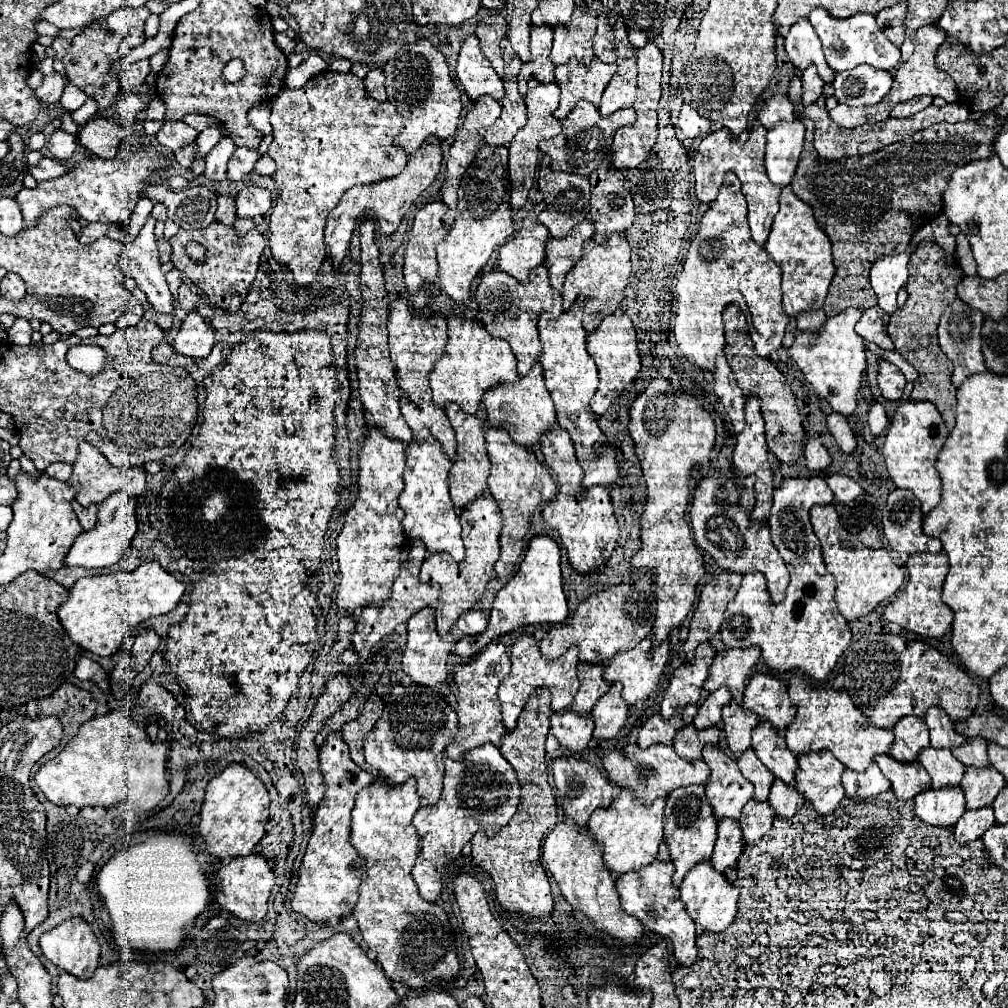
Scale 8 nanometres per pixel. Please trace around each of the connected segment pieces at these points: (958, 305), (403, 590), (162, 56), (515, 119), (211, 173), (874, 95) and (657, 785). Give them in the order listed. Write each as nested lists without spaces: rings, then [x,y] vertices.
[[[955,299],[943,313],[941,321],[939,321],[939,347],[941,351],[953,361],[955,371],[953,371],[953,383],[955,387],[961,387],[963,381],[969,375],[975,373],[983,373],[987,371],[985,361],[983,361],[983,353],[981,353],[981,327],[983,327],[983,315],[975,309],[971,309],[967,303],[963,303],[961,299]]]
[[[413,541],[411,551],[409,551],[409,557],[407,557],[407,561],[403,561],[401,573],[399,573],[399,577],[393,583],[393,595],[389,597],[389,601],[385,601],[385,605],[381,605],[381,607],[369,605],[369,607],[363,609],[361,619],[357,621],[357,627],[355,627],[355,633],[353,633],[353,647],[355,647],[357,655],[359,655],[359,663],[361,665],[367,663],[367,659],[371,655],[371,649],[383,637],[391,635],[399,623],[407,623],[423,607],[435,607],[437,605],[439,585],[423,585],[419,581],[419,569],[421,569],[423,561],[425,561],[425,547],[423,547],[423,543],[415,543]]]
[[[161,49],[159,53],[155,53],[155,55],[149,59],[153,73],[159,73],[159,71],[163,69],[163,65],[167,63],[167,55],[169,55],[169,49]]]
[[[509,39],[501,41],[501,49],[503,49],[503,59],[505,59],[505,77],[503,77],[505,97],[501,99],[503,113],[499,115],[497,123],[493,123],[485,133],[485,141],[491,147],[503,147],[511,143],[515,133],[527,123],[525,99],[517,91],[517,73],[523,63],[511,49]]]
[[[223,137],[213,149],[211,153],[205,157],[205,177],[211,181],[221,181],[225,179],[225,171],[227,171],[227,163],[235,151],[235,143],[229,137]]]
[[[859,65],[851,71],[837,73],[833,87],[835,97],[839,103],[851,105],[851,107],[865,107],[879,103],[891,89],[893,75],[889,71],[871,67],[871,65]]]
[[[627,745],[621,751],[611,751],[603,759],[603,767],[611,783],[615,783],[617,787],[629,789],[645,805],[653,803],[659,797],[669,795],[679,787],[705,785],[709,781],[709,767],[703,761],[687,763],[679,759],[673,747],[663,747],[663,745],[651,745],[649,749],[641,749],[639,745]]]

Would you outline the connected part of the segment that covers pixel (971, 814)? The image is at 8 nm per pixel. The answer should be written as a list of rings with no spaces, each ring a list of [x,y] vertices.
[[[983,807],[979,811],[967,811],[955,825],[955,841],[965,845],[981,839],[987,829],[995,825],[993,807]]]

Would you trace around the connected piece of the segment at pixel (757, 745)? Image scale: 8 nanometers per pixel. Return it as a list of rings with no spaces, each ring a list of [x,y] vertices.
[[[761,721],[753,729],[753,751],[775,777],[785,781],[789,787],[795,785],[797,757],[791,751],[787,751],[783,735],[775,731],[769,723]]]

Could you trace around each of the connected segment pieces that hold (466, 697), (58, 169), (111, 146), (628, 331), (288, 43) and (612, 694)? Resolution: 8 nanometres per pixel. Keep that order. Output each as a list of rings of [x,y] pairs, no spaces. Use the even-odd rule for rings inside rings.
[[[491,641],[483,651],[479,651],[473,659],[465,661],[455,671],[455,685],[459,689],[459,703],[457,703],[457,717],[459,717],[459,733],[455,743],[447,745],[449,759],[463,759],[471,749],[481,747],[485,743],[499,745],[501,737],[505,735],[505,727],[501,721],[501,705],[497,699],[497,687],[509,675],[511,661],[507,655],[507,647],[501,641]]]
[[[43,157],[37,167],[29,167],[29,173],[31,173],[37,181],[61,177],[61,175],[65,175],[67,171],[69,171],[69,169],[67,169],[63,163],[55,161],[55,159],[49,159],[49,157]]]
[[[103,117],[89,119],[79,129],[79,141],[83,143],[83,147],[103,159],[113,159],[117,155],[119,143],[125,139],[125,135],[127,131],[121,123]]]
[[[609,315],[601,321],[601,325],[589,333],[587,337],[587,351],[593,357],[597,369],[599,369],[599,389],[595,393],[595,397],[591,399],[591,411],[601,415],[609,409],[609,405],[613,403],[613,399],[627,389],[641,371],[641,357],[637,353],[637,341],[635,341],[635,327],[631,323],[631,319],[627,315]]]
[[[275,33],[275,43],[285,55],[295,52],[296,41],[287,37],[285,33]]]
[[[619,683],[611,685],[609,693],[603,695],[599,699],[599,703],[595,703],[591,717],[595,721],[593,737],[597,741],[613,739],[623,729],[623,725],[627,721],[627,703],[623,703]]]

